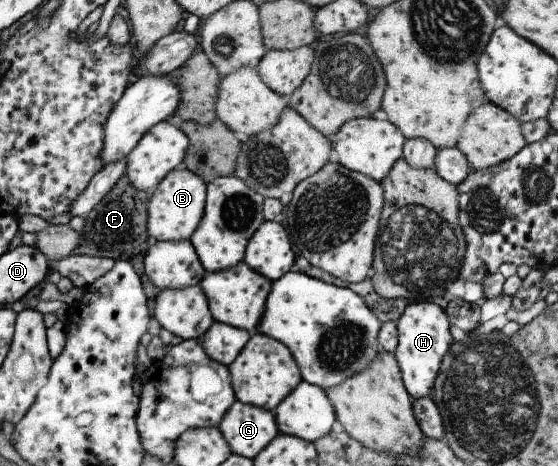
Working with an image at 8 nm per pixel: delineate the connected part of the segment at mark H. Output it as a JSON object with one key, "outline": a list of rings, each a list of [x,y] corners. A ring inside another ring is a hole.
{"outline":[[[408,302],[396,321],[397,343],[392,351],[396,359],[401,381],[411,397],[429,396],[438,365],[453,340],[449,334],[447,316],[432,302]]]}

